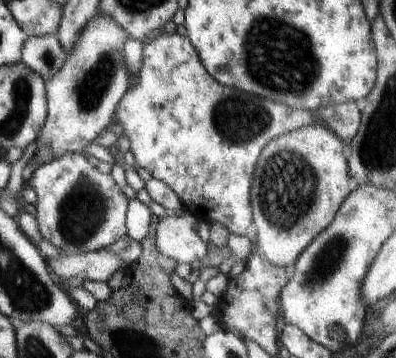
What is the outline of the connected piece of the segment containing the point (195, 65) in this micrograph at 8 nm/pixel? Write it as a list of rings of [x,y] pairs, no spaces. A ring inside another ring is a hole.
[[[163,33],[144,43],[141,70],[132,79],[115,114],[123,134],[129,138],[130,151],[137,166],[148,170],[153,179],[165,182],[179,196],[184,209],[196,218],[221,224],[230,234],[243,237],[253,224],[250,189],[261,150],[271,138],[278,138],[316,121],[309,111],[293,110],[279,102],[222,86],[203,68],[191,42],[177,33]]]

